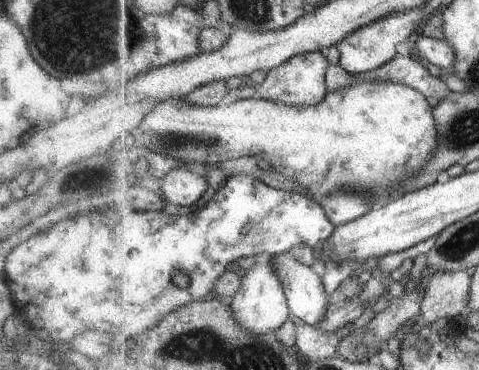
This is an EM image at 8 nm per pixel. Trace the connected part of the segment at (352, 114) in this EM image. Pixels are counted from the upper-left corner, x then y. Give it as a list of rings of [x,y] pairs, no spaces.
[[[392,81],[382,82],[358,82],[354,86],[346,86],[346,88],[340,88],[332,94],[327,94],[326,98],[316,106],[288,106],[288,104],[280,104],[276,100],[266,100],[264,98],[250,98],[240,99],[239,101],[224,105],[214,106],[200,106],[200,104],[190,104],[186,100],[186,96],[176,96],[176,98],[170,98],[170,100],[164,100],[162,104],[158,104],[141,124],[134,130],[132,141],[129,144],[132,149],[143,155],[146,152],[154,152],[163,155],[164,157],[170,157],[178,161],[183,162],[200,162],[200,164],[208,164],[213,166],[218,162],[228,162],[230,160],[238,160],[244,156],[254,158],[254,162],[257,164],[260,160],[263,160],[272,168],[272,172],[279,173],[284,177],[290,178],[292,182],[296,182],[300,187],[305,188],[305,192],[300,194],[311,197],[312,200],[320,202],[322,197],[332,196],[332,194],[350,194],[350,196],[362,199],[364,202],[368,202],[372,208],[370,211],[378,210],[396,202],[402,196],[411,193],[412,188],[408,188],[408,184],[412,184],[412,180],[418,180],[420,174],[424,174],[424,168],[428,168],[428,162],[434,158],[434,152],[440,144],[439,126],[436,124],[435,108],[431,102],[422,94],[419,89],[415,89],[410,85],[397,84]]]

